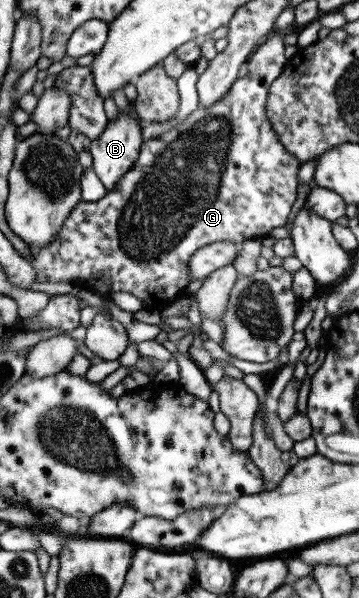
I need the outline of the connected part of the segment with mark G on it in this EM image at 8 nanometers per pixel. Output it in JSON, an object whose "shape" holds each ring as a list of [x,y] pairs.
{"shape":[[[271,30],[248,56],[246,61],[247,72],[244,74],[244,77],[236,78],[230,89],[228,89],[226,96],[222,97],[222,100],[218,100],[216,104],[210,105],[208,108],[197,108],[186,117],[186,120],[174,126],[174,129],[158,137],[144,141],[140,145],[139,155],[135,164],[124,173],[123,177],[120,177],[112,190],[108,190],[104,194],[104,197],[101,197],[98,201],[87,202],[80,200],[72,208],[72,211],[68,213],[68,217],[62,221],[62,227],[58,229],[55,238],[45,246],[39,248],[28,246],[28,251],[31,253],[31,260],[28,262],[33,267],[35,281],[44,281],[44,283],[70,283],[78,288],[90,290],[102,297],[108,298],[112,293],[116,293],[116,291],[126,291],[126,293],[131,293],[134,297],[140,299],[143,309],[156,308],[161,310],[162,305],[170,304],[175,300],[191,280],[187,262],[197,249],[219,241],[231,241],[240,245],[244,240],[259,239],[267,236],[270,230],[276,227],[283,227],[286,223],[288,213],[290,213],[290,207],[292,207],[292,203],[296,199],[296,187],[299,185],[297,173],[300,163],[296,157],[292,157],[290,153],[286,153],[284,145],[278,143],[279,138],[276,137],[274,129],[270,127],[268,117],[266,117],[266,109],[264,109],[266,96],[268,96],[268,86],[282,73],[283,65],[287,60],[284,58],[283,53],[284,45],[280,36]]]}

